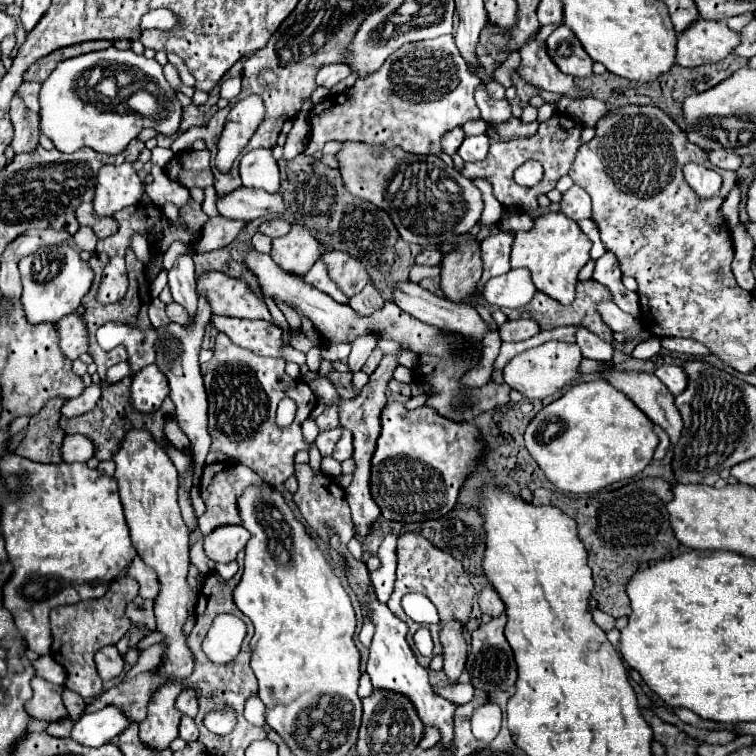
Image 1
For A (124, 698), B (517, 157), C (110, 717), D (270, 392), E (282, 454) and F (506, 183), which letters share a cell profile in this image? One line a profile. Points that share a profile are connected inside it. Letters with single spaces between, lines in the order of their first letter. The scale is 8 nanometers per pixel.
A
B F
C
D E

